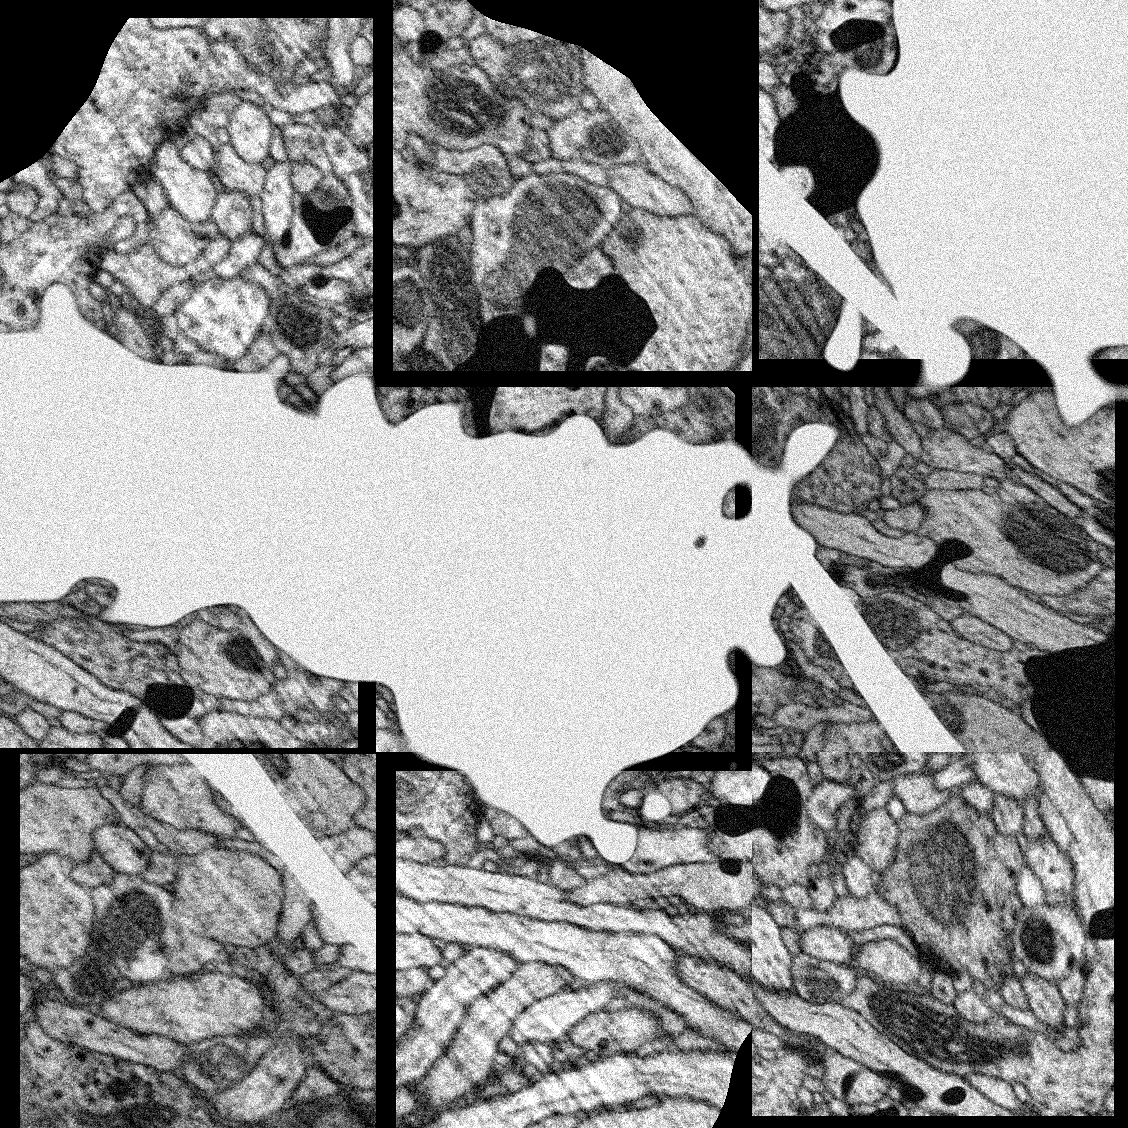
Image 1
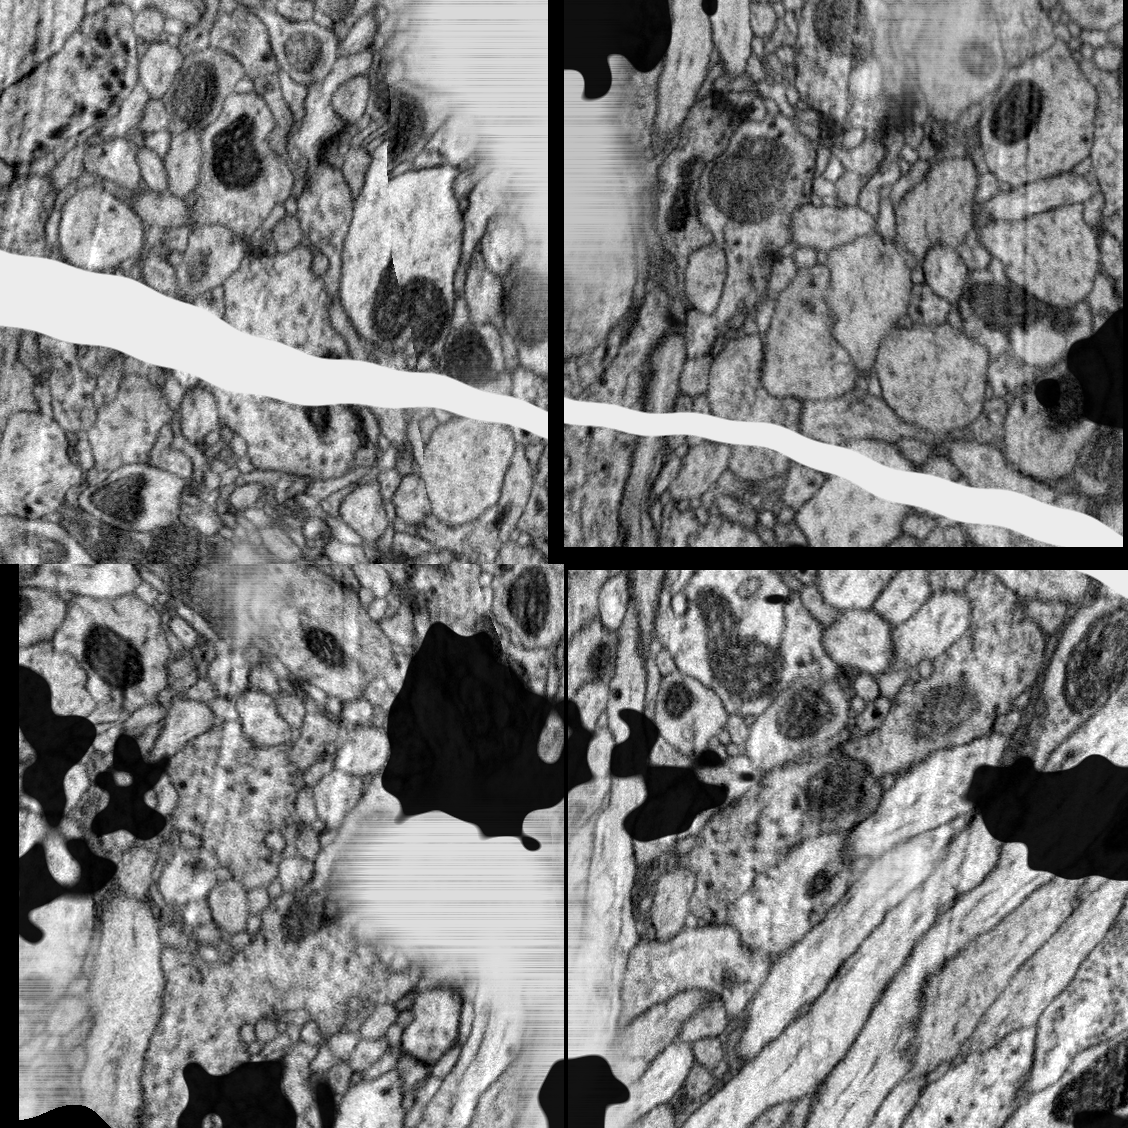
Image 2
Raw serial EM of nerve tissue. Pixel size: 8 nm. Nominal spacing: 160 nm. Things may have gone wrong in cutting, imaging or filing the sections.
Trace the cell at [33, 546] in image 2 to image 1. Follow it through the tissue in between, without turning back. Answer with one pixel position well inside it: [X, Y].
[560, 216]

